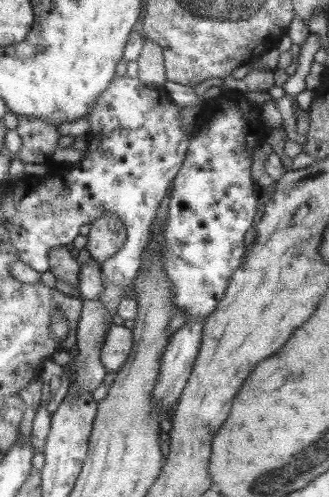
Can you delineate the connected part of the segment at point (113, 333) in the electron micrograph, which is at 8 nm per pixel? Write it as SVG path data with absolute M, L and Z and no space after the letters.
M110 325L104 335L104 342L100 349L100 360L106 372L116 373L123 367L124 361L131 355L132 331L124 326Z

